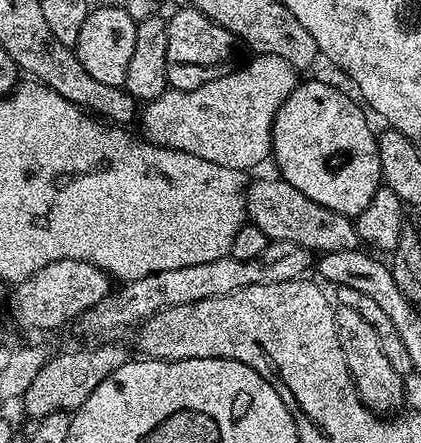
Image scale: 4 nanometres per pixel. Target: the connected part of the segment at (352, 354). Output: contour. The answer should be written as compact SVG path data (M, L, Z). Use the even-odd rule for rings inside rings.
M335 307L334 325L336 338L340 338L340 348L343 350L346 366L350 377L354 379L354 388L358 391L363 404L375 414L386 414L389 408L394 408L402 400L402 384L404 377L396 374L388 362L384 350L380 350L380 334L372 330L372 325L364 322L364 318L356 308Z

